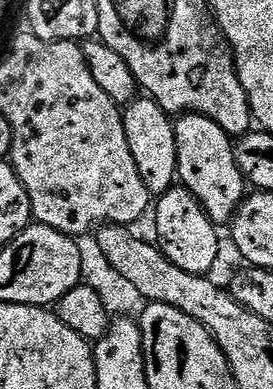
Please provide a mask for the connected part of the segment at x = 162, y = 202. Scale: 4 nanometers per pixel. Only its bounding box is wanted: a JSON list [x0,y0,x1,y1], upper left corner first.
[153,186,220,276]

